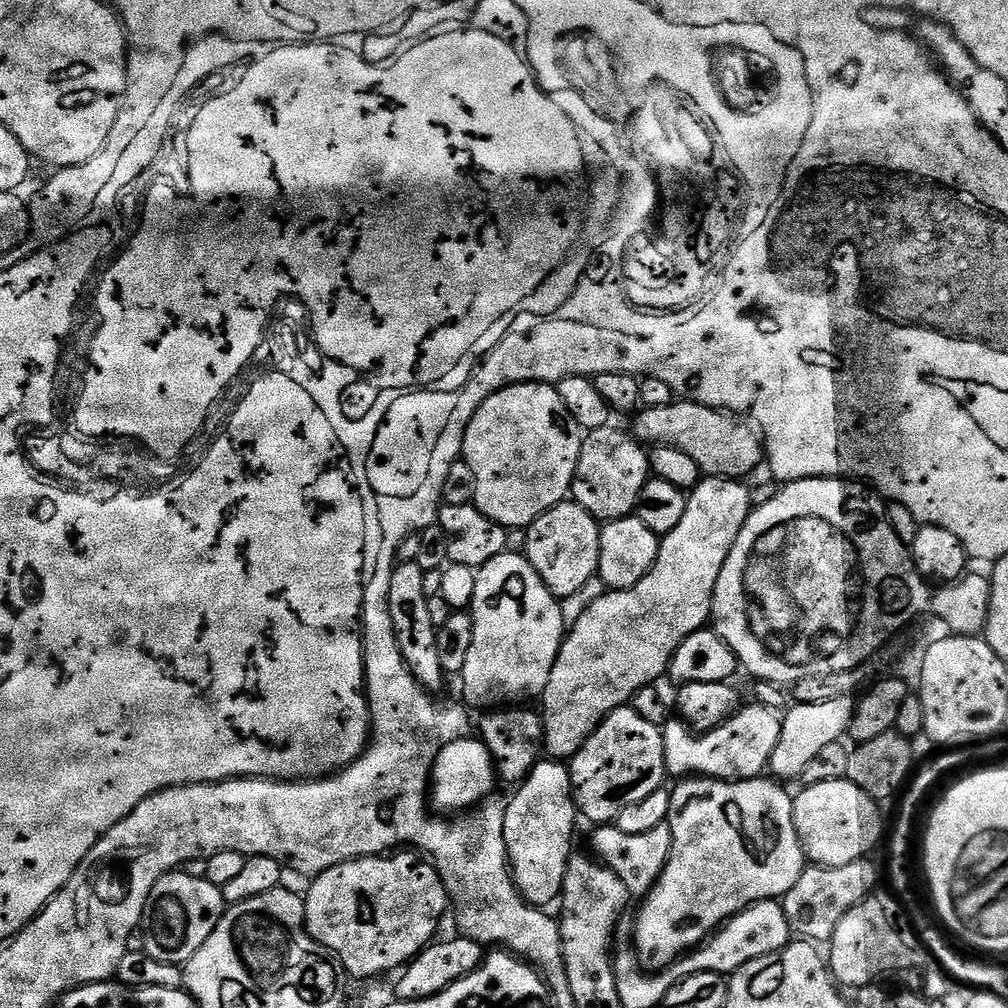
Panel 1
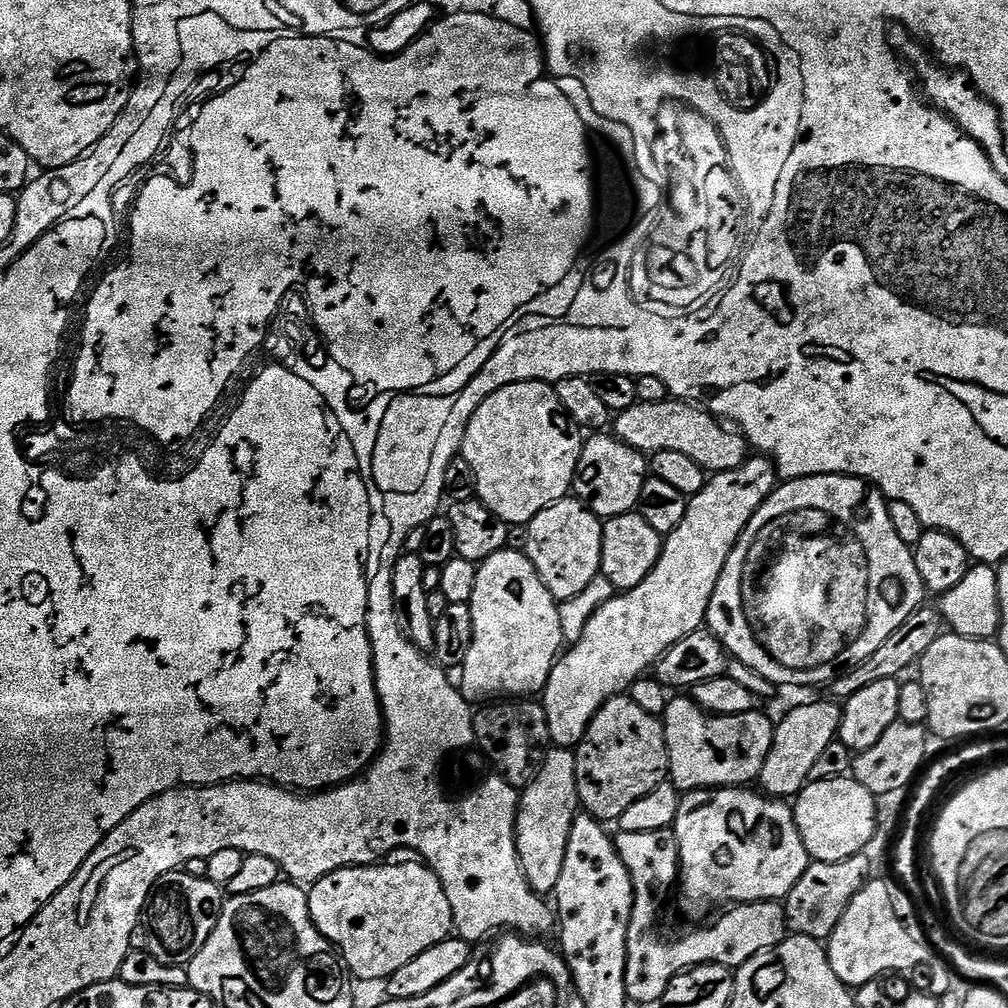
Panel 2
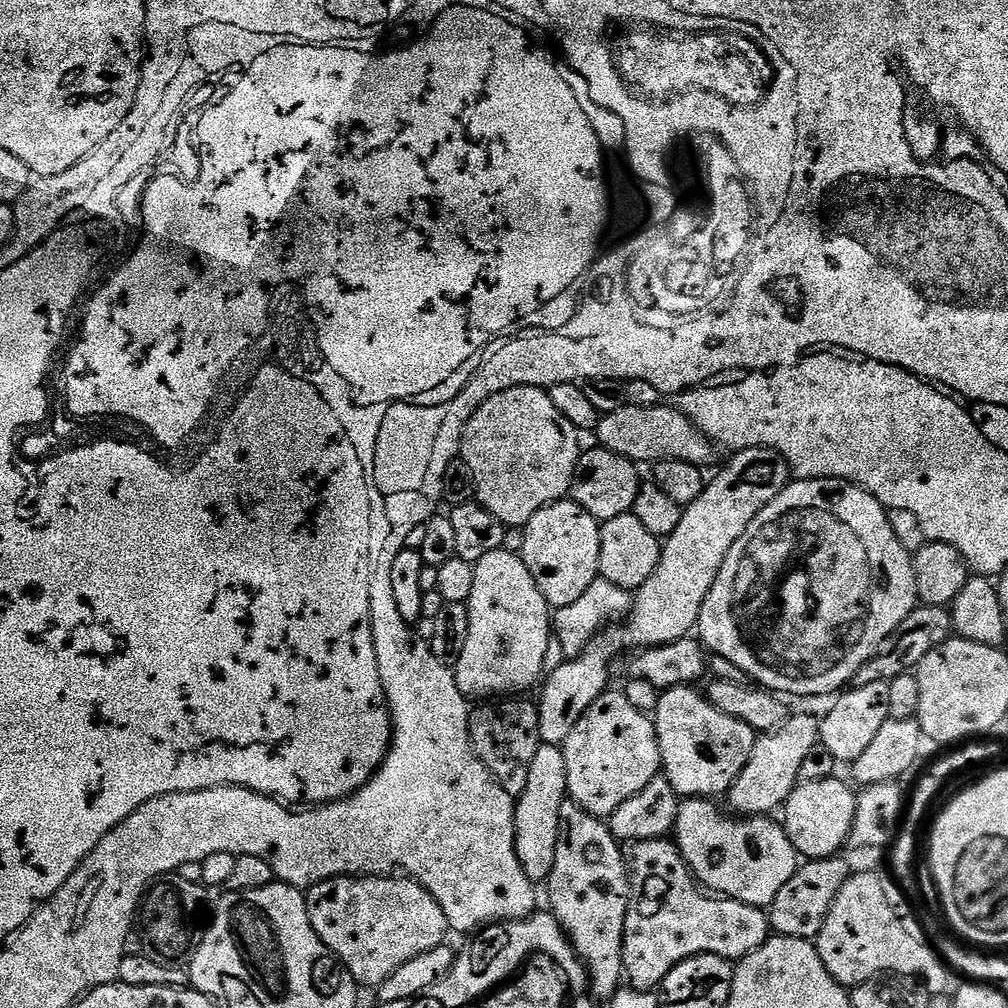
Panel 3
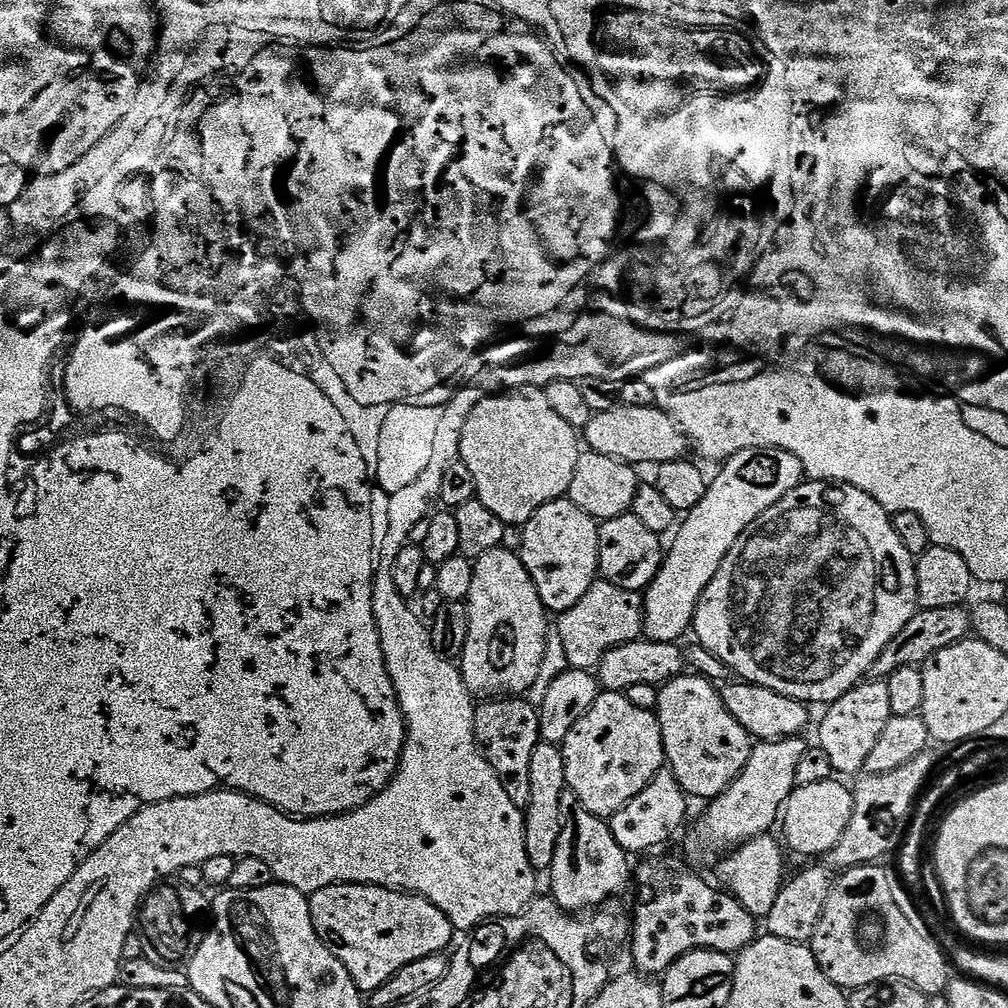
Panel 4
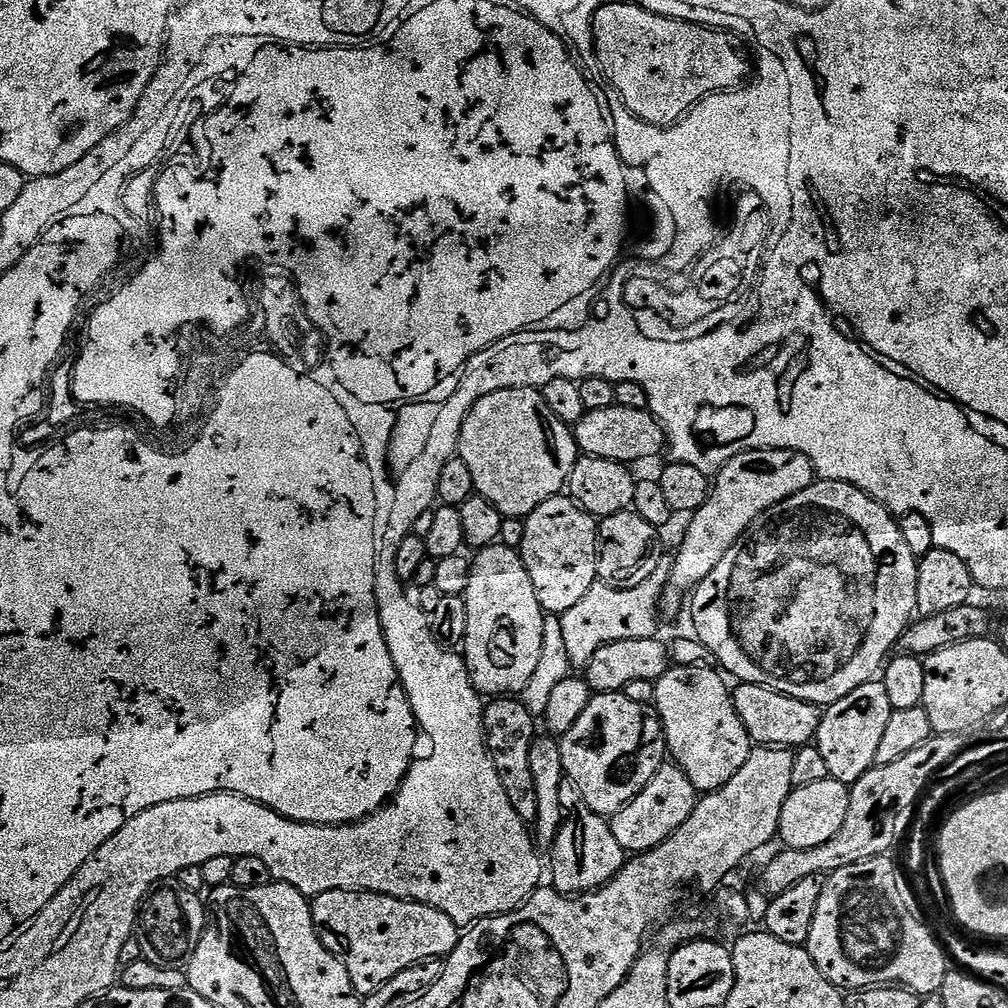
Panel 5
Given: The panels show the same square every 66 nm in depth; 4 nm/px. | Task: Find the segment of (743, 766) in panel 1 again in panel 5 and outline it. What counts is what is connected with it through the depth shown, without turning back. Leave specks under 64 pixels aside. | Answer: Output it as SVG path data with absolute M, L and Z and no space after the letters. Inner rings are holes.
M675 666L669 667L668 673L655 681L654 707L664 727L667 751L700 794L716 792L730 782L754 747L746 726L742 726L742 718L738 718L738 710L734 710L727 682L715 667Z

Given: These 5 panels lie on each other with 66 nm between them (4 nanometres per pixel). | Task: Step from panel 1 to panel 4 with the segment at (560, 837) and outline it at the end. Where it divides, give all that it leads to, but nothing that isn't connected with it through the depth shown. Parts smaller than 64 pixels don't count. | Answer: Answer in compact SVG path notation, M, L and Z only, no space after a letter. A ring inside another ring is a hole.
M542 742L530 758L530 802L524 812L524 833L526 834L526 854L537 873L544 874L554 862L554 850L558 850L558 838L562 830L560 807L562 794L566 791L564 779L564 753L557 745Z

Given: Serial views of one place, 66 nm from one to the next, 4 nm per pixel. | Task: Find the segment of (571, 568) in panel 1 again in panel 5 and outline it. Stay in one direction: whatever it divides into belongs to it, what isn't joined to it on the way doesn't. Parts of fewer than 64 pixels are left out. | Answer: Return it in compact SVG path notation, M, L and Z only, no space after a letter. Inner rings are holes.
M567 494L542 502L542 506L524 520L524 537L518 551L545 613L561 614L570 610L585 597L592 584L597 583L597 539L597 517L584 511Z

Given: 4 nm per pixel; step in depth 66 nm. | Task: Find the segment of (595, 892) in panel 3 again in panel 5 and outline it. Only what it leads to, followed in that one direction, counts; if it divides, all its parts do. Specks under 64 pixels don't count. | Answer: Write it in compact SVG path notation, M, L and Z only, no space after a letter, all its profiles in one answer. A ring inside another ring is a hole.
M565 779L558 790L560 805L564 808L564 821L560 823L560 832L552 843L552 880L551 887L561 894L583 894L594 892L603 884L609 884L619 874L626 863L626 853L618 846L614 838L611 823L598 815L582 798L578 786Z

